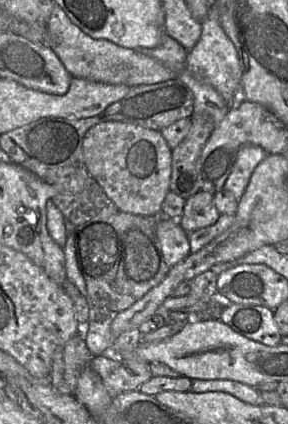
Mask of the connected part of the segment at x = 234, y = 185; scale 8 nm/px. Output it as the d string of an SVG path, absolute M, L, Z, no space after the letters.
M242 146L237 153L231 173L226 179L223 189L232 192L235 198L240 201L253 171L266 155L267 152L259 146Z

